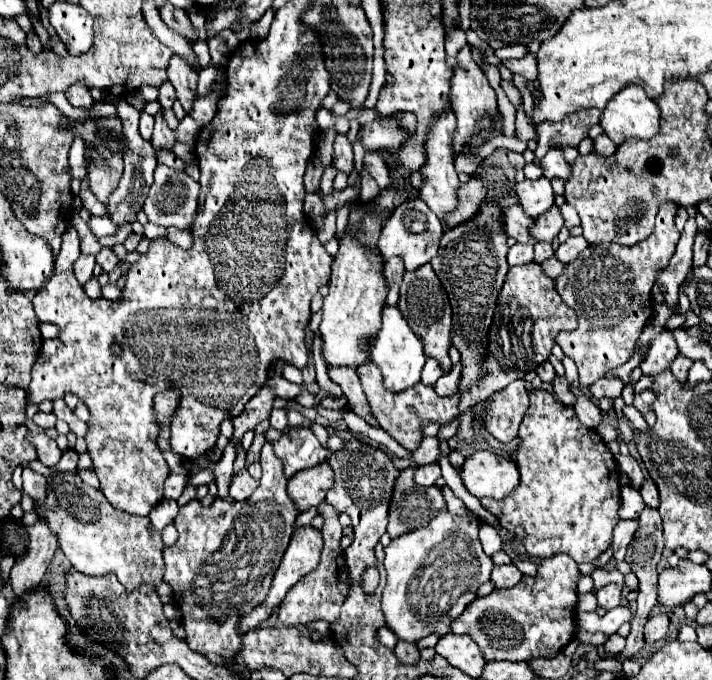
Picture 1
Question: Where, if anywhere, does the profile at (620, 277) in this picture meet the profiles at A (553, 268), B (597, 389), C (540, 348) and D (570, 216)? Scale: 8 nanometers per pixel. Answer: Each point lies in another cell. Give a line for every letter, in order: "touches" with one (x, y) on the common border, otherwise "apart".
A: touches (561, 272)
B: touches (596, 381)
C: touches (571, 310)
D: apart

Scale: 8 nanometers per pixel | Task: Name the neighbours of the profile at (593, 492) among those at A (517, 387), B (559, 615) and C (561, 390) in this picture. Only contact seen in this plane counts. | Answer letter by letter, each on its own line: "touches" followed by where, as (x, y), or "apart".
A: touches (524, 414)
B: touches (562, 554)
C: touches (562, 402)

